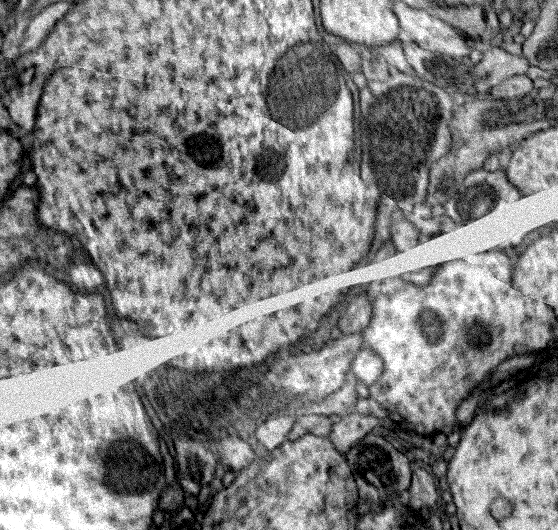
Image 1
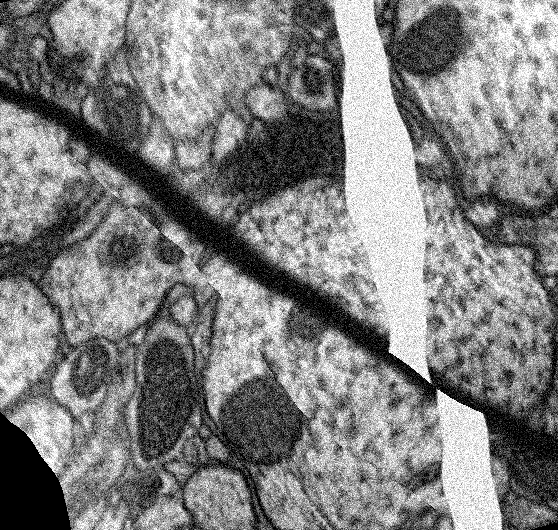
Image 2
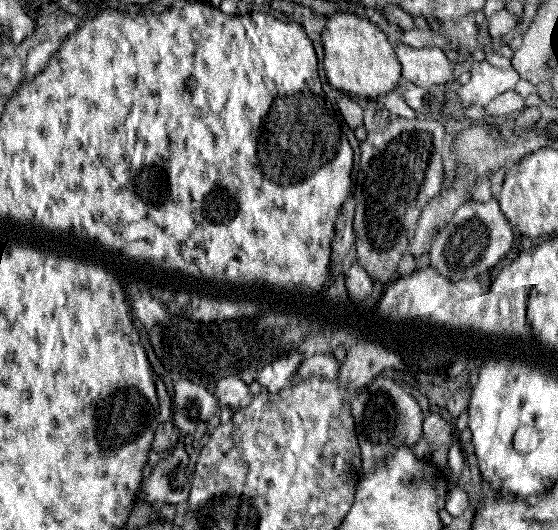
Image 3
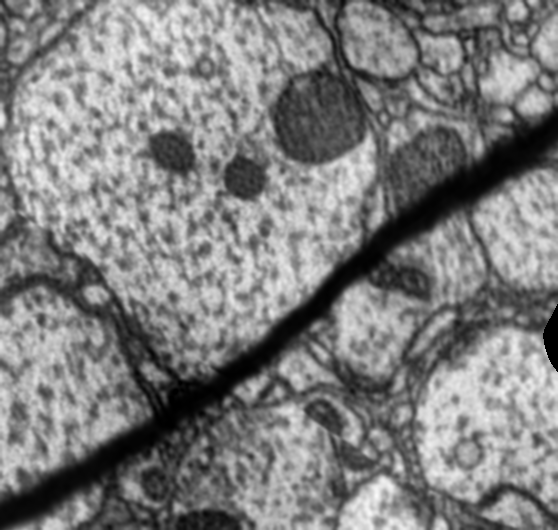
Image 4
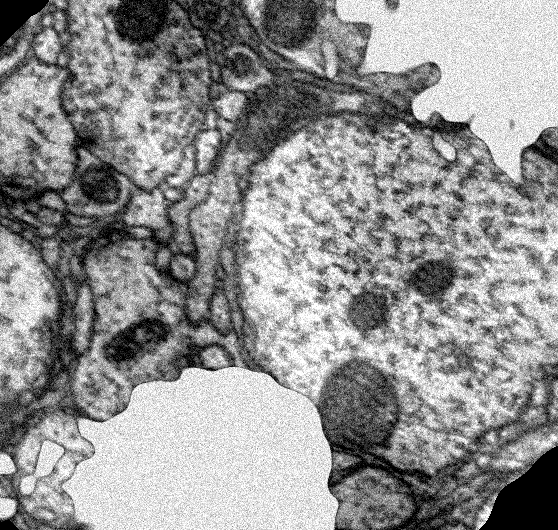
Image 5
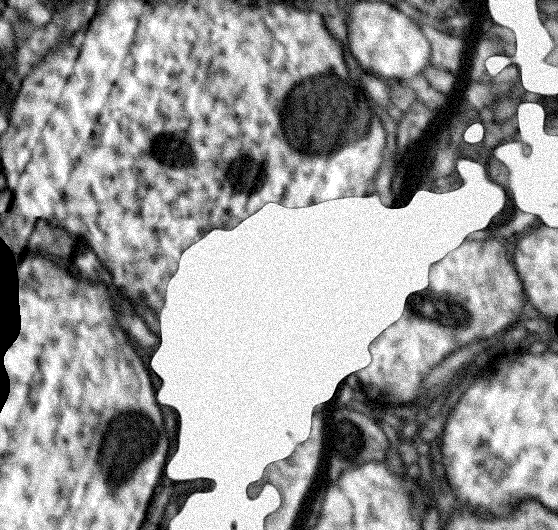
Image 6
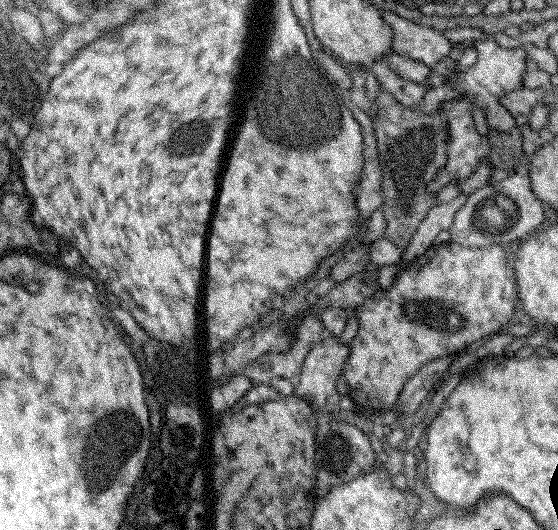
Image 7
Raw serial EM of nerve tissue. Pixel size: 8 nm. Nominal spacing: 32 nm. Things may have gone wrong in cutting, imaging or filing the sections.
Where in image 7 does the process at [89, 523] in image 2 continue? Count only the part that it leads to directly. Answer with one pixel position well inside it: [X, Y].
[539, 78]

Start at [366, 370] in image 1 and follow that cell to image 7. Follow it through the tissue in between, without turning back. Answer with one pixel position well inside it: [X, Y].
[335, 318]

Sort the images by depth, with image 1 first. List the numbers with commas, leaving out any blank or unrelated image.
1, 2, 3, 4, 5, 6, 7

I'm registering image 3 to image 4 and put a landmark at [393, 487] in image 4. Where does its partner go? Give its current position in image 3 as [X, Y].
[412, 460]

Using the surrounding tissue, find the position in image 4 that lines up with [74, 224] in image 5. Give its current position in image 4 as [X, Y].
[368, 414]

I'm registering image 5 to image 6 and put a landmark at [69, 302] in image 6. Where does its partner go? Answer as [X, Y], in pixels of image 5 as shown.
[421, 74]

